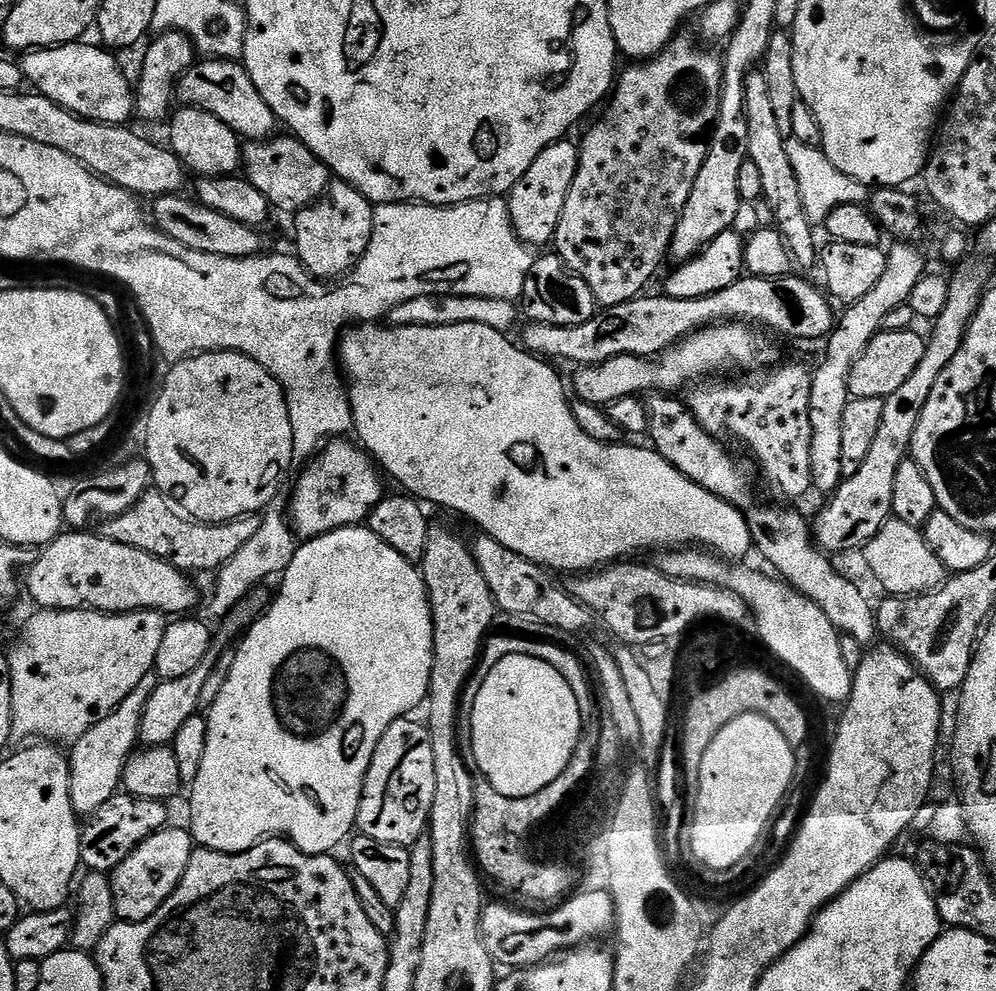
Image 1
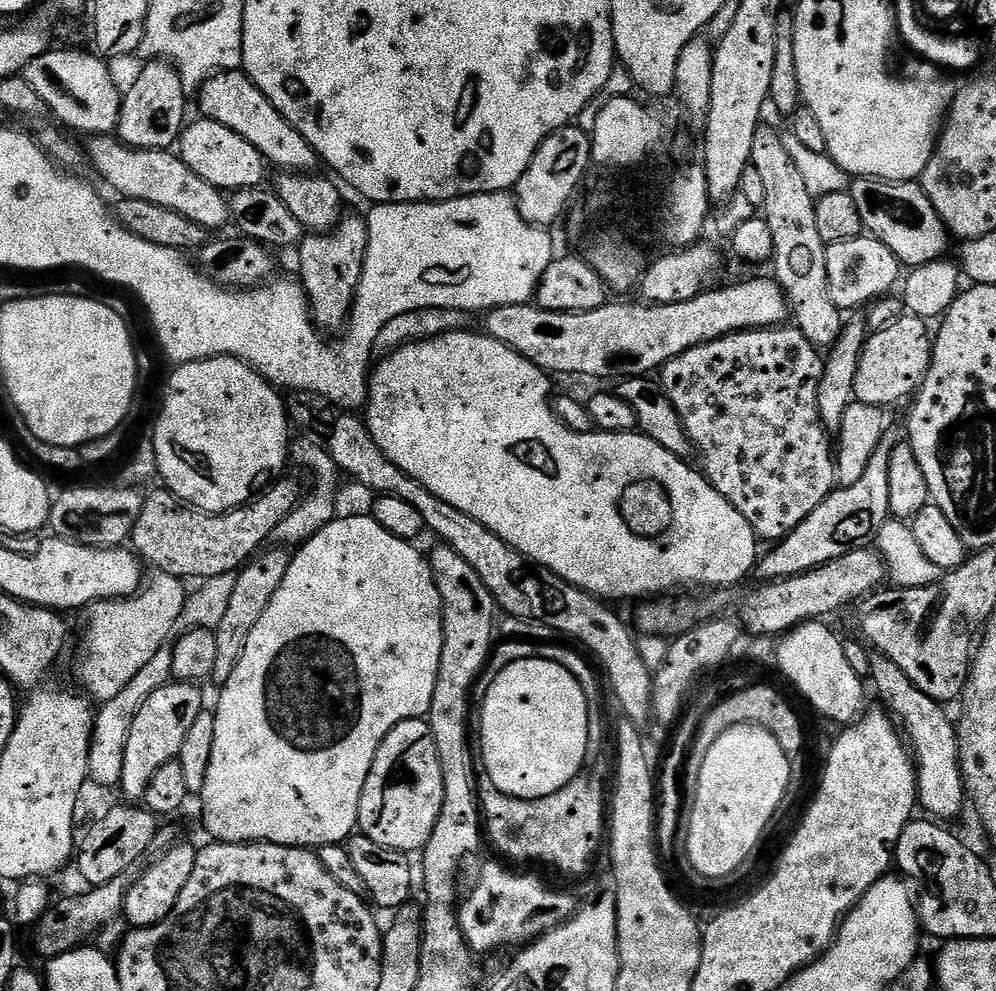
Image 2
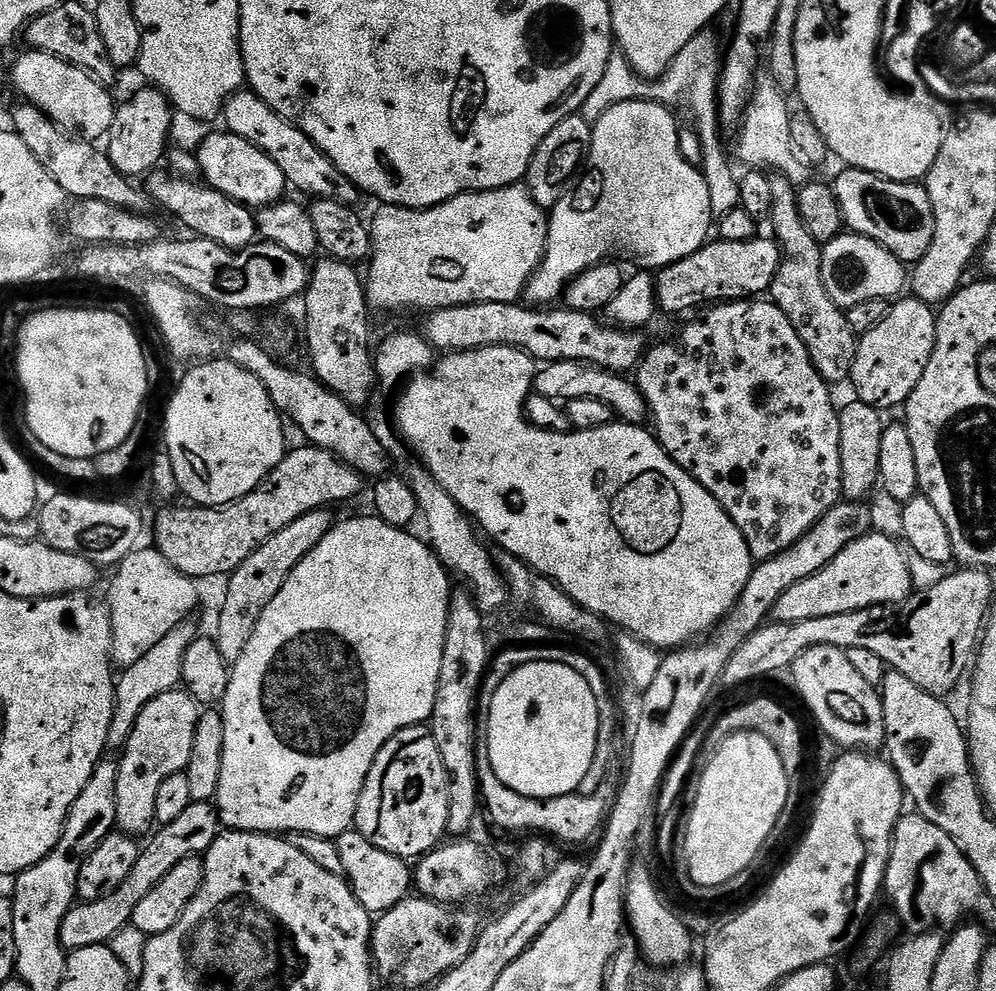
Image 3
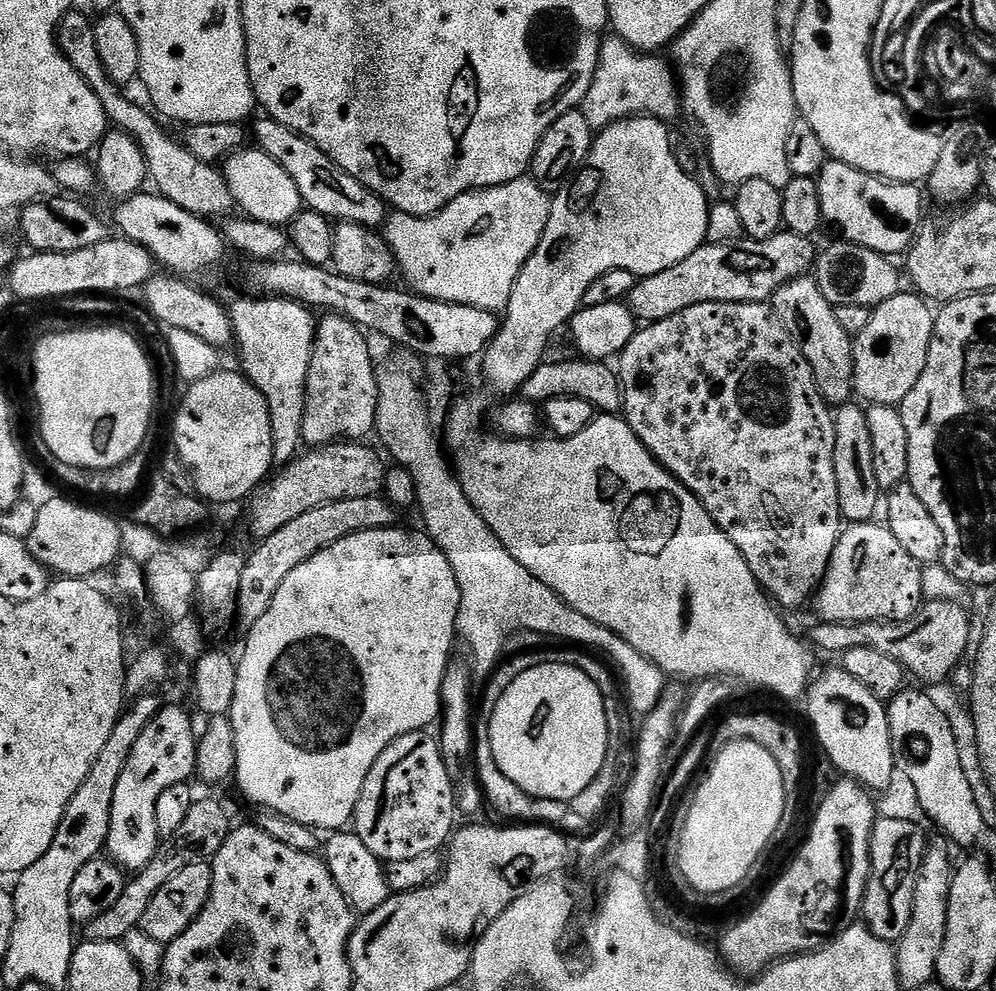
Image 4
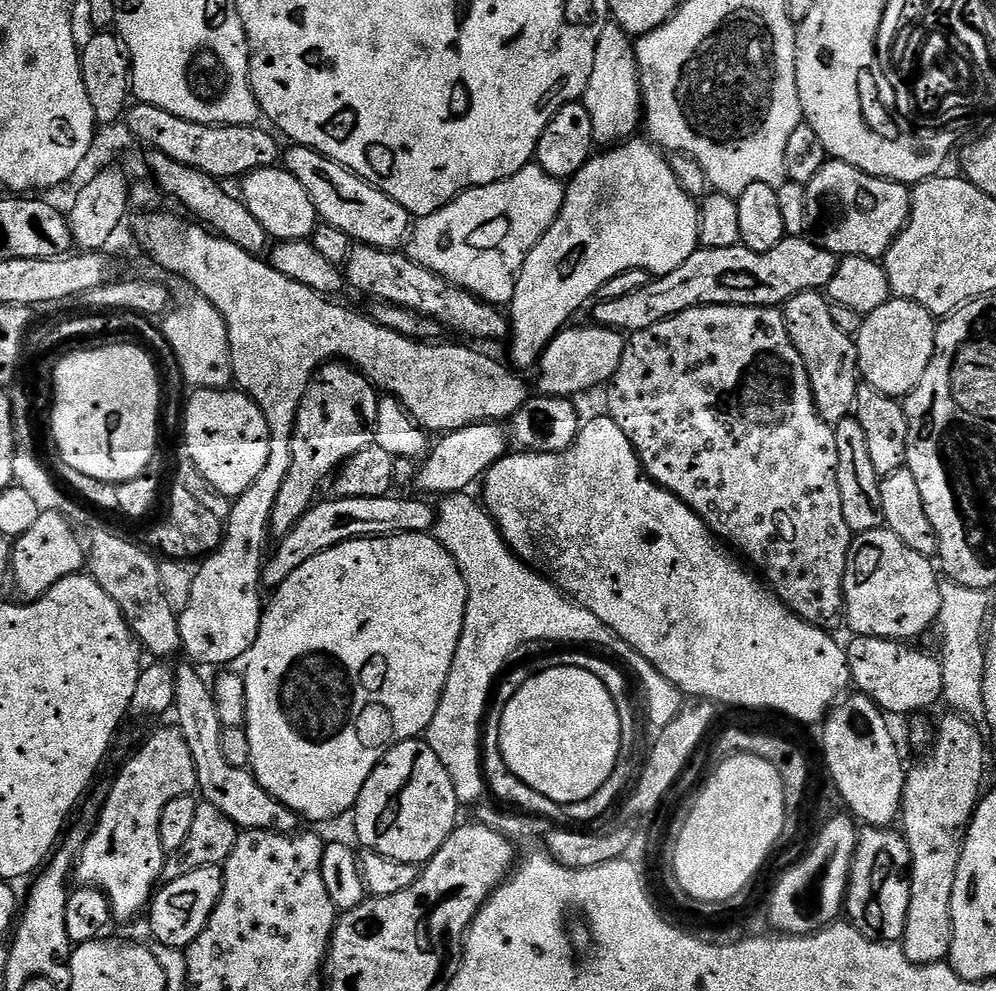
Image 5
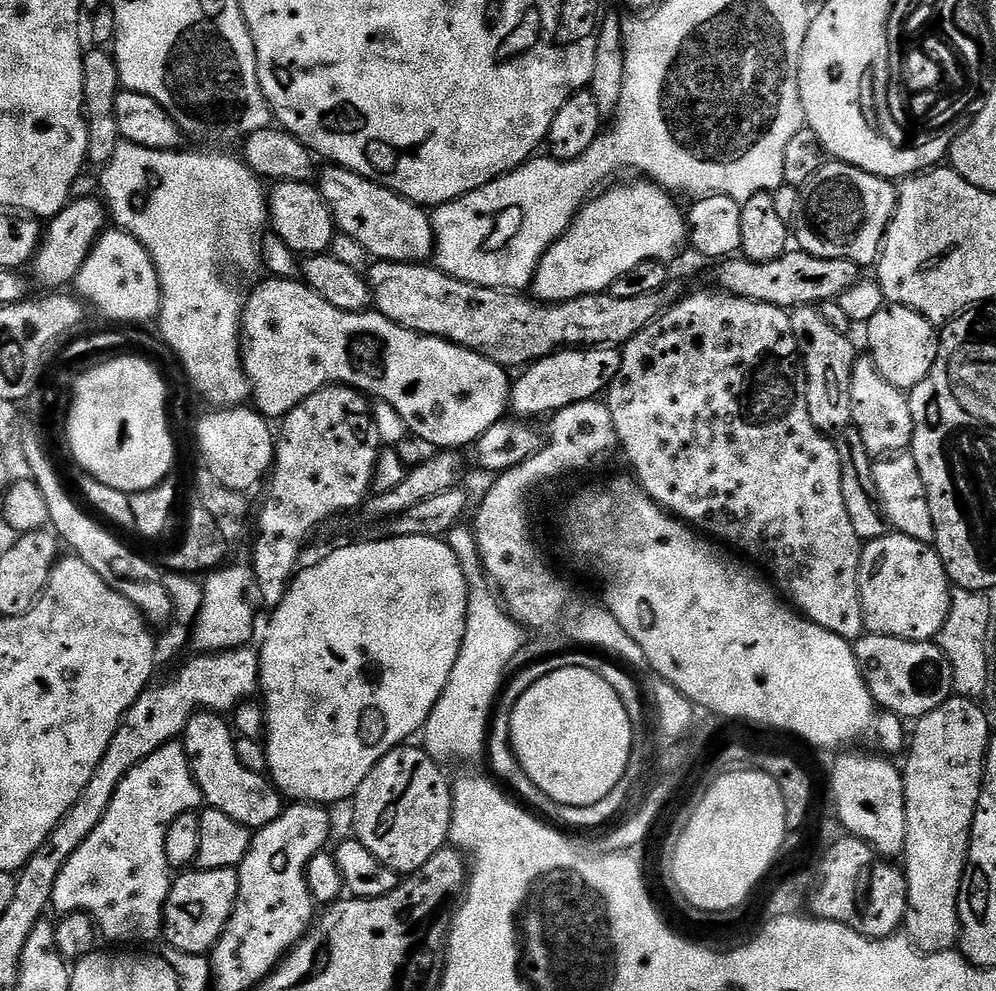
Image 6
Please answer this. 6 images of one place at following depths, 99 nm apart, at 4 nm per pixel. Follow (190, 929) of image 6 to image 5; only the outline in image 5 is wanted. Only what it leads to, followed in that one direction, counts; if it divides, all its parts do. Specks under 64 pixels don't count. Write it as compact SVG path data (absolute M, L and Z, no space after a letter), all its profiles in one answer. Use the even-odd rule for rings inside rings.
M218 864L202 866L198 870L190 870L190 874L182 874L182 878L167 881L153 895L146 912L148 924L152 927L151 939L162 946L187 950L196 941L198 934L206 930L210 914L214 914L214 906L218 906L218 898L222 898L223 885L224 869Z

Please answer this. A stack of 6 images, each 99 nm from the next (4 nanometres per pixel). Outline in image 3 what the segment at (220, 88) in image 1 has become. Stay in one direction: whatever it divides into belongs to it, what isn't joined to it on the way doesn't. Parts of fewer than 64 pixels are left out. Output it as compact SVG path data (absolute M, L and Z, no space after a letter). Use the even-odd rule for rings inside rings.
M251 90L235 92L224 106L222 120L228 123L225 124L227 131L258 146L258 150L262 150L262 154L266 154L266 158L270 158L270 162L274 162L274 166L282 170L285 181L291 187L293 184L298 191L305 192L308 198L329 200L349 206L359 205L362 193L350 182L350 178L346 178L346 174L342 174L342 170L338 170L338 166L330 162L330 158L302 129L297 128L289 120L282 119L255 92Z

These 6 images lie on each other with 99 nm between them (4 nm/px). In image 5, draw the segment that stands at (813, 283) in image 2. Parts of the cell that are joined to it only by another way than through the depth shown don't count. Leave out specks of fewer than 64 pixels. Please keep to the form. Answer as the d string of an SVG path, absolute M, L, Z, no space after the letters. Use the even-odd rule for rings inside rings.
M823 291L794 294L794 298L782 306L786 330L808 371L816 412L827 424L834 426L839 420L849 419L853 415L861 374L856 341L834 326L831 309L832 304Z

